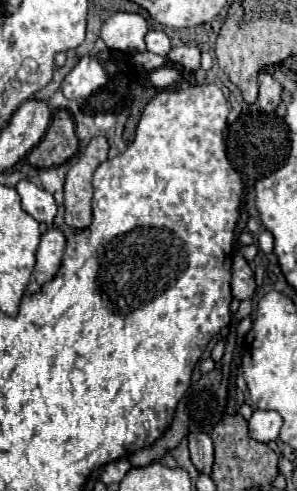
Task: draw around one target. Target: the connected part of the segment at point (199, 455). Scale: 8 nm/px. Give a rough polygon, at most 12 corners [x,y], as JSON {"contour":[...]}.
{"contour":[[191,432],[189,452],[199,472],[211,474],[211,438]]}

